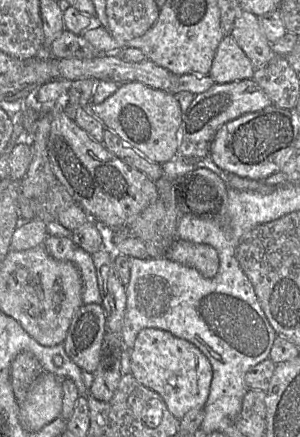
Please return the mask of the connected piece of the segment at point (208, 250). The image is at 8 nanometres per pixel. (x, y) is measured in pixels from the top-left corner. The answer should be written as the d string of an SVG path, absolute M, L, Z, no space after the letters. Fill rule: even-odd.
M177 239L165 258L196 269L205 278L213 278L219 270L217 251L210 245Z

